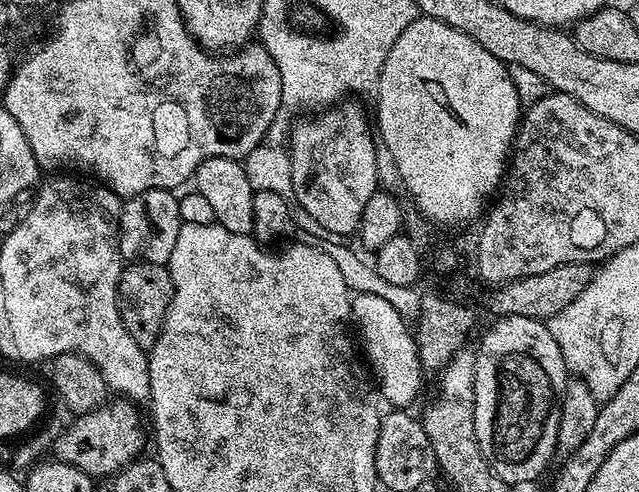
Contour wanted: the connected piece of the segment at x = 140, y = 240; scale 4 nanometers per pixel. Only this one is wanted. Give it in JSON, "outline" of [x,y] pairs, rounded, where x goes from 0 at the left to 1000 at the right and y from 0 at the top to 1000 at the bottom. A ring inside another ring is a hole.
{"outline":[[[238,382],[224,386],[224,394],[200,400],[189,417],[189,449],[183,470],[191,522],[216,537],[263,539],[283,457],[280,404],[266,384]]]}

